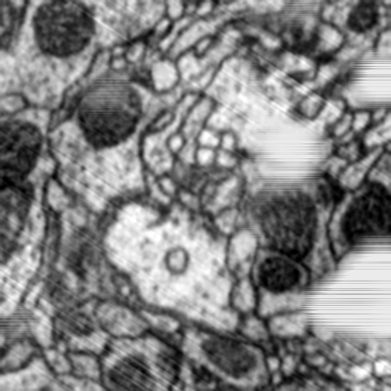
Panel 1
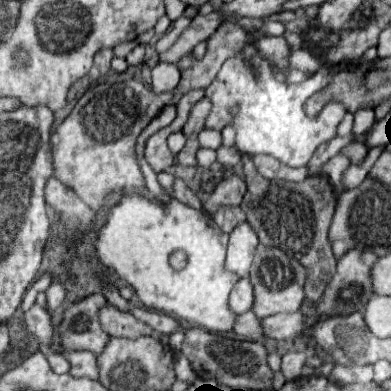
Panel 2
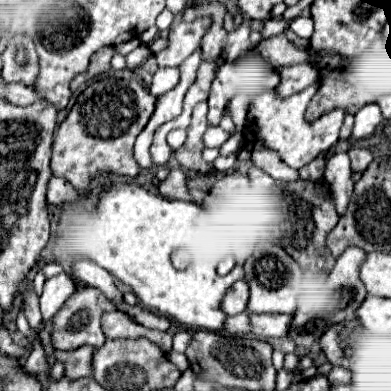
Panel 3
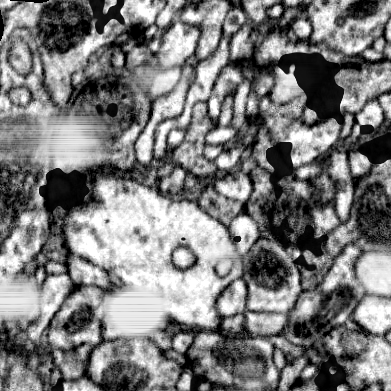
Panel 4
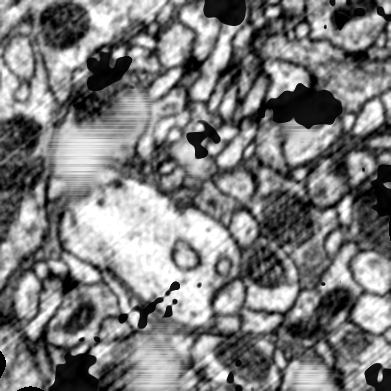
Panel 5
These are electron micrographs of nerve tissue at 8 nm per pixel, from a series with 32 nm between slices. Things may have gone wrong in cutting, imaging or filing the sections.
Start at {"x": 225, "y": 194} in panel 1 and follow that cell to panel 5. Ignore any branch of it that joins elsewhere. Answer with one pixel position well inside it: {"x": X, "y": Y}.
{"x": 242, "y": 185}

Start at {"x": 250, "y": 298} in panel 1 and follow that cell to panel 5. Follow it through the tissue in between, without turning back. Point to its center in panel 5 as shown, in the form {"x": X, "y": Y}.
{"x": 229, "y": 300}

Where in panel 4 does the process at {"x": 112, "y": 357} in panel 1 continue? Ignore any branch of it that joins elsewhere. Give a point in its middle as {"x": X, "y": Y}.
{"x": 133, "y": 367}

